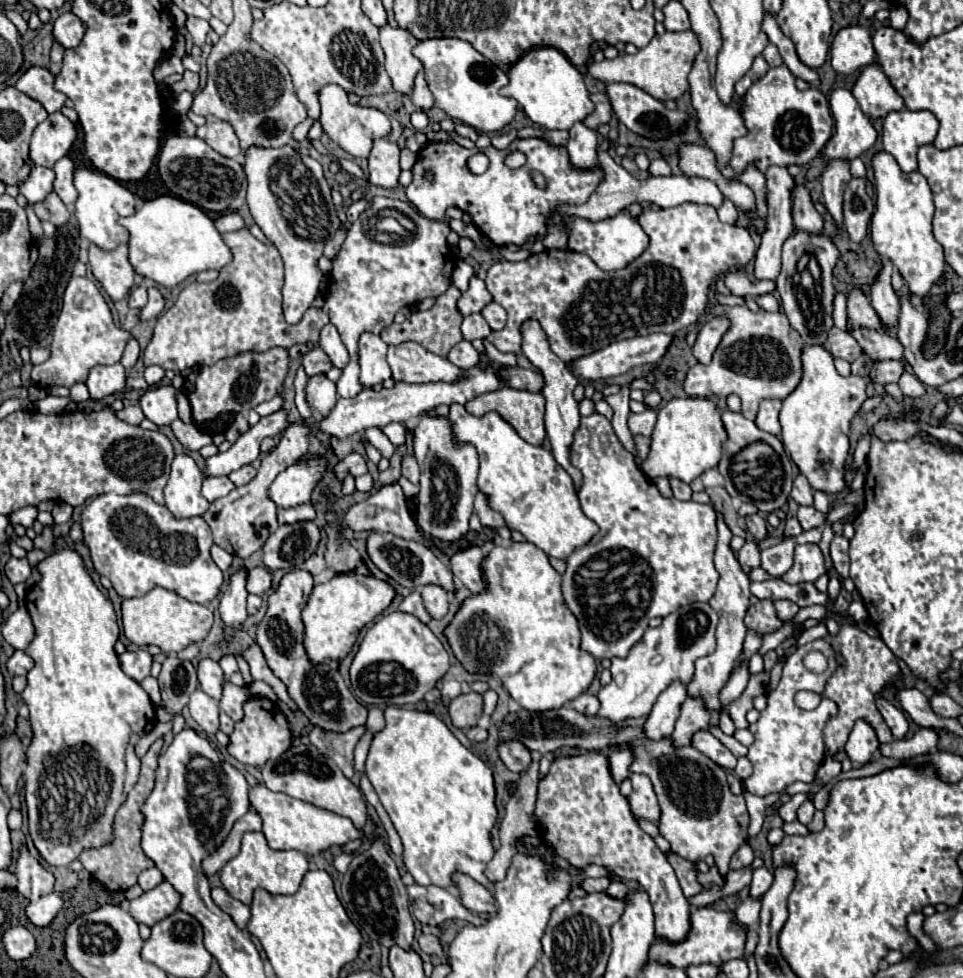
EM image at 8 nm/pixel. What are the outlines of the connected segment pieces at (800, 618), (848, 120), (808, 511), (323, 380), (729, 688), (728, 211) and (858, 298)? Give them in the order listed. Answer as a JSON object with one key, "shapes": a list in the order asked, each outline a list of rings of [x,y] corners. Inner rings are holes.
{"shapes":[[[[812,605],[812,607],[804,607],[804,609],[800,609],[798,615],[794,617],[794,621],[804,623],[806,619],[824,619],[824,617],[828,617],[828,615],[830,615],[830,613],[828,613],[826,607],[822,607],[822,605]]],[[[836,89],[830,95],[830,109],[832,109],[832,115],[834,115],[834,121],[836,121],[836,131],[834,131],[832,139],[828,141],[828,145],[824,147],[822,155],[810,163],[810,167],[806,171],[806,183],[822,177],[822,173],[826,171],[830,161],[838,161],[838,159],[840,161],[852,161],[852,159],[860,157],[864,151],[868,151],[876,141],[876,131],[874,131],[870,119],[866,119],[866,115],[860,111],[858,101],[854,99],[854,95],[850,91]]],[[[800,507],[798,509],[798,521],[804,531],[810,531],[814,527],[820,527],[824,523],[824,515],[816,511],[814,507]]],[[[314,375],[308,379],[308,385],[304,389],[306,393],[306,401],[312,407],[314,413],[318,413],[318,417],[326,417],[336,401],[338,401],[338,393],[336,393],[336,385],[326,377],[326,375]]],[[[742,661],[736,669],[736,673],[732,675],[730,683],[726,685],[726,691],[722,691],[722,707],[726,703],[730,703],[730,699],[736,699],[738,695],[742,695],[742,691],[746,689],[746,683],[750,679],[750,671],[748,671],[748,661]]],[[[724,199],[722,207],[718,209],[718,217],[720,217],[720,221],[724,221],[724,223],[736,223],[736,219],[738,219],[738,209],[734,207],[734,203],[732,203],[730,199]]],[[[854,289],[848,295],[848,321],[850,321],[850,327],[870,327],[880,333],[884,331],[868,297],[860,289]]]]}

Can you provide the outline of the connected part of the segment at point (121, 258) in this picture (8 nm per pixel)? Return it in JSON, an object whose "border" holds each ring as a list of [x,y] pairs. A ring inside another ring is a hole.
{"border":[[[90,245],[90,267],[114,303],[122,301],[134,287],[134,267],[128,261],[126,245],[118,247],[118,251],[110,251],[110,255]]]}

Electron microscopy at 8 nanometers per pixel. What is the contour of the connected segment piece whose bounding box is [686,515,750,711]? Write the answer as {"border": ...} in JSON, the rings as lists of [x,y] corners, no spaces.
{"border":[[[718,515],[718,547],[716,547],[716,555],[714,555],[714,565],[716,571],[720,573],[720,581],[718,581],[718,589],[714,593],[714,597],[710,599],[710,607],[716,611],[716,615],[720,617],[718,629],[716,629],[716,651],[708,657],[698,659],[696,663],[696,673],[694,673],[694,683],[690,683],[690,687],[686,687],[688,697],[694,699],[702,699],[704,709],[708,711],[718,711],[720,709],[720,689],[728,683],[736,661],[742,653],[742,643],[746,637],[746,625],[744,625],[744,615],[750,607],[750,579],[748,575],[742,571],[740,563],[736,561],[732,549],[730,549],[730,539],[732,533],[726,527],[722,515]]]}

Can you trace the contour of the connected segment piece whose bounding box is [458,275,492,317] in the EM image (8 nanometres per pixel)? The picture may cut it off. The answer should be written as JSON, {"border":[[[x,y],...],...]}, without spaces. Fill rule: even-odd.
{"border":[[[474,275],[470,279],[468,291],[462,293],[462,297],[458,299],[458,309],[466,317],[466,315],[472,315],[472,313],[480,313],[490,301],[492,301],[492,295],[486,289],[486,283],[480,277]]]}

